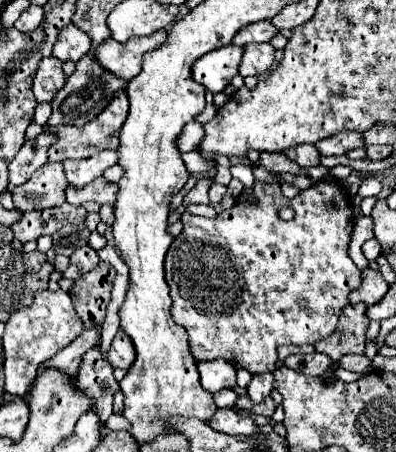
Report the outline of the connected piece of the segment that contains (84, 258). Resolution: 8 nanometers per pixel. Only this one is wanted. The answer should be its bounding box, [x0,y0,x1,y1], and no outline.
[62,245,100,281]

